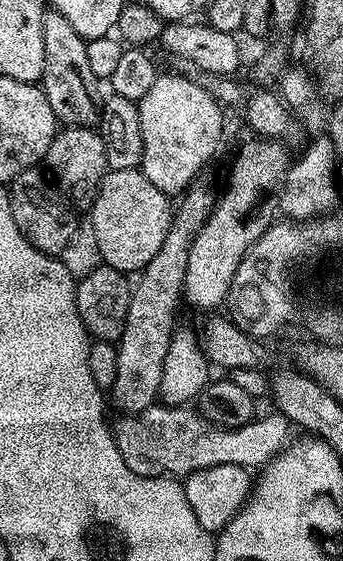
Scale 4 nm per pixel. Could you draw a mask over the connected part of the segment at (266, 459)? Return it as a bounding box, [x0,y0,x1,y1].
[111,405,290,477]

